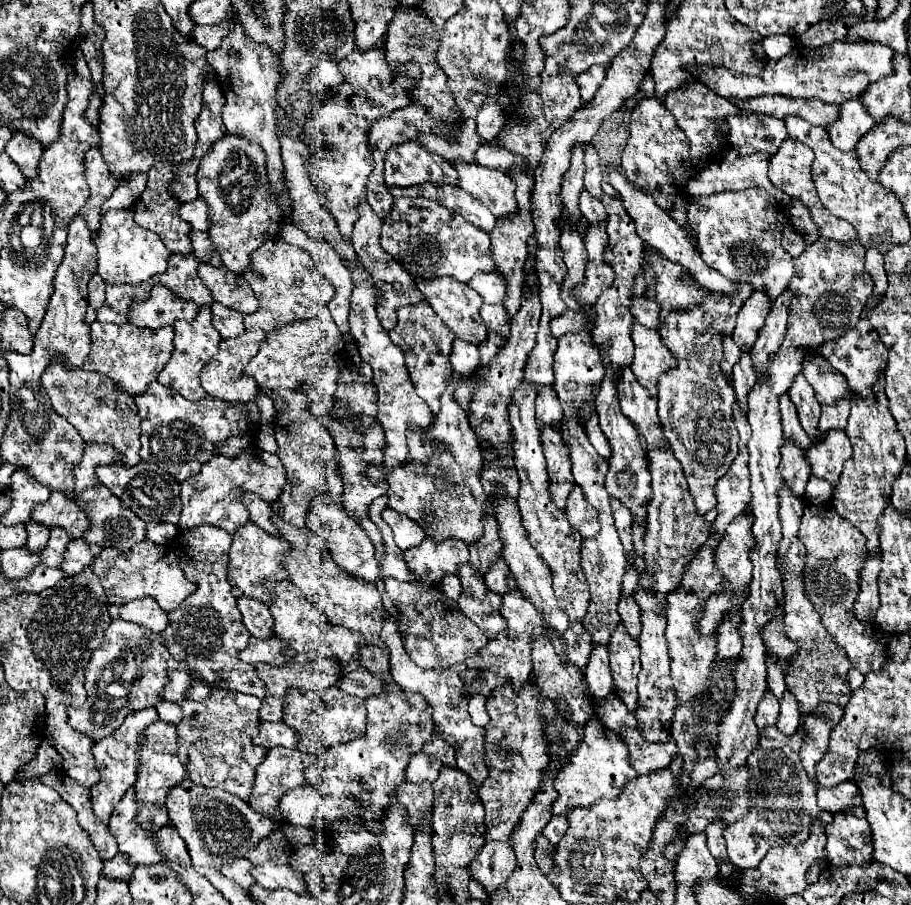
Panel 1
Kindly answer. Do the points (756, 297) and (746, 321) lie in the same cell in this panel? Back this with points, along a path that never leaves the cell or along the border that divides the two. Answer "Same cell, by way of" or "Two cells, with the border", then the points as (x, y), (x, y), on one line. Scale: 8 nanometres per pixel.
Same cell, by way of (756, 309)

